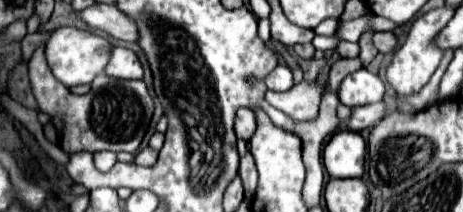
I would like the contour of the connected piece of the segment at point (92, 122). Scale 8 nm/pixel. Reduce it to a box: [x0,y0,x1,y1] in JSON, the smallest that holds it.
[28,44,154,154]

